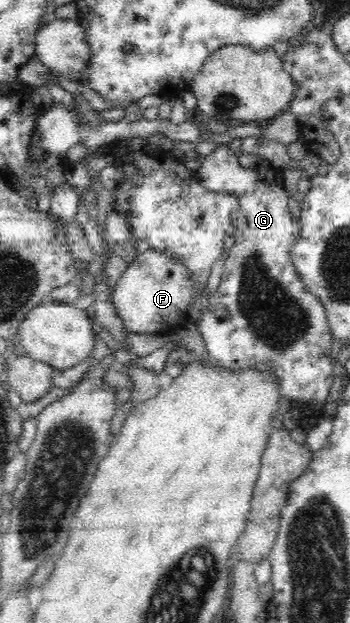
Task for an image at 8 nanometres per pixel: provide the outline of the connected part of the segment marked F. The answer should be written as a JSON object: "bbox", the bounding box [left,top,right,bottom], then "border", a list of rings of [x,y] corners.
{"bbox":[113,248,198,334],"border":[[[142,248],[115,285],[113,304],[124,327],[132,333],[169,334],[186,319],[188,305],[198,296],[198,288],[186,266],[177,258]]]}

